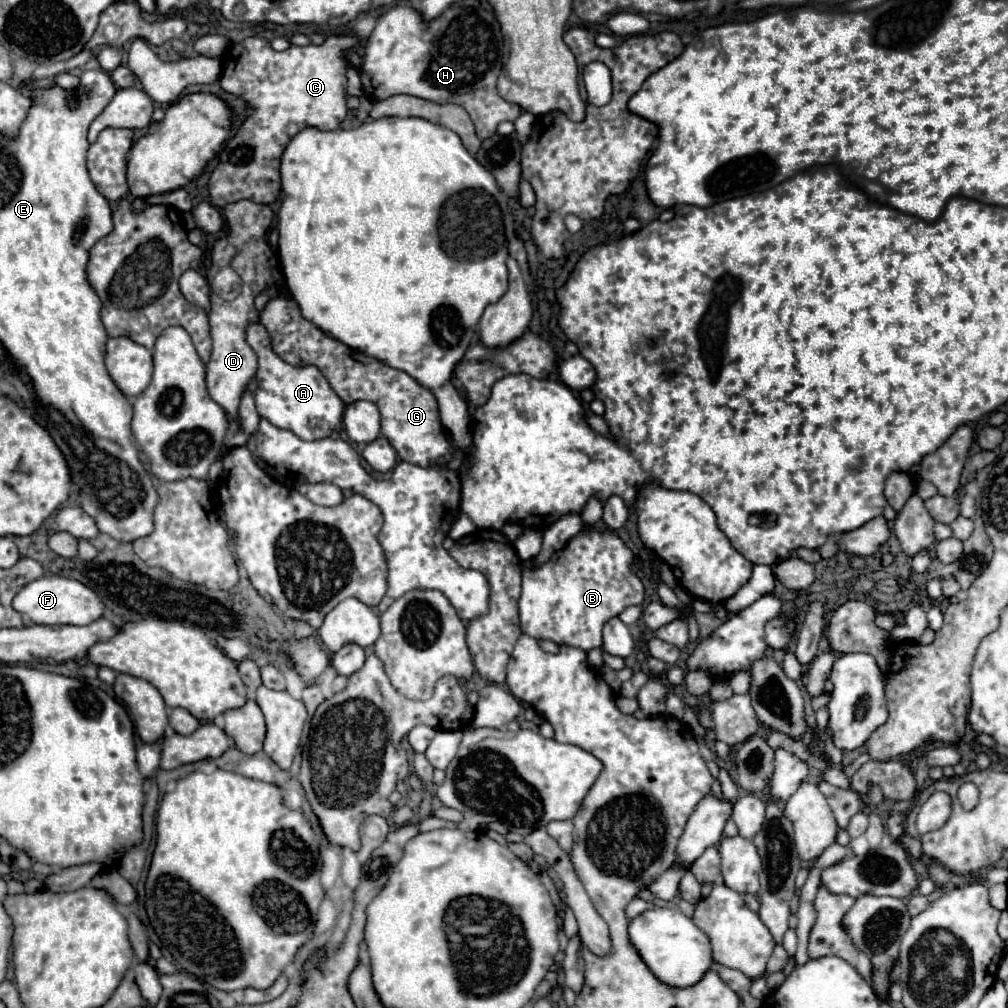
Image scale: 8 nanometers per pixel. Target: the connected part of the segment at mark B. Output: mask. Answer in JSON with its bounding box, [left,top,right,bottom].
[520,530,644,652]

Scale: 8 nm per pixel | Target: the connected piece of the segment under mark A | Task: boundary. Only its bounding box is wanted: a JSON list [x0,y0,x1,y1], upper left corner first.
[246,324,344,440]

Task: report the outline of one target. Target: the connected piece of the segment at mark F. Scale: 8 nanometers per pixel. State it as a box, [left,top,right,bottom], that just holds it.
[12,576,104,624]

